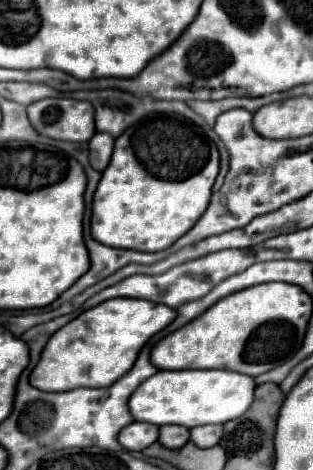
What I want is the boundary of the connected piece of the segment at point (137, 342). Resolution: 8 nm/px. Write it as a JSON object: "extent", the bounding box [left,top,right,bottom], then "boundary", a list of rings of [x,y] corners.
{"extent":[29,299,177,391],"boundary":[[[109,299],[97,307],[83,311],[77,319],[61,327],[45,345],[41,361],[33,369],[29,381],[45,391],[69,391],[77,387],[103,389],[123,377],[137,361],[141,347],[165,329],[177,317],[175,309],[153,305],[145,299]]]}

